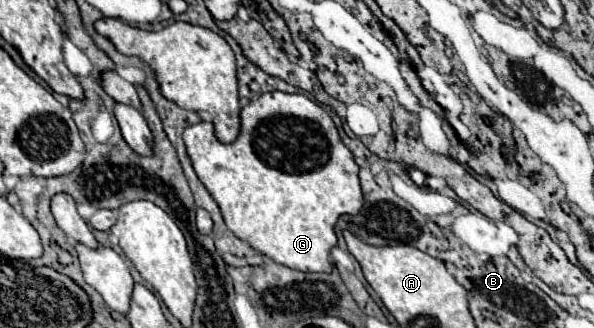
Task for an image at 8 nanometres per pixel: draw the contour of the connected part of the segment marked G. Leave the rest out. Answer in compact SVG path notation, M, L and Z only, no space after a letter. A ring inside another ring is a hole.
M266 92L254 100L250 100L248 106L242 108L242 114L240 114L240 134L234 142L230 144L222 144L216 140L216 134L214 134L214 126L212 122L198 122L194 126L188 126L184 130L184 144L186 144L186 150L188 150L188 156L192 160L192 166L194 166L194 172L198 176L198 180L206 186L206 190L210 192L210 196L216 200L220 212L222 212L222 218L226 222L226 226L240 238L244 240L248 246L252 246L256 252L268 256L270 260L274 260L276 264L282 264L282 266L288 266L288 268L294 268L294 270L300 270L300 272L332 272L332 264L330 264L330 248L336 246L336 234L334 234L334 224L338 222L338 218L342 214L358 214L362 204L364 204L364 198L362 198L362 190L360 190L360 182L358 182L358 164L354 162L354 156L352 152L344 146L344 142L340 140L338 136L338 130L330 118L330 114L316 102L312 102L308 96L304 94L286 94L286 92Z

